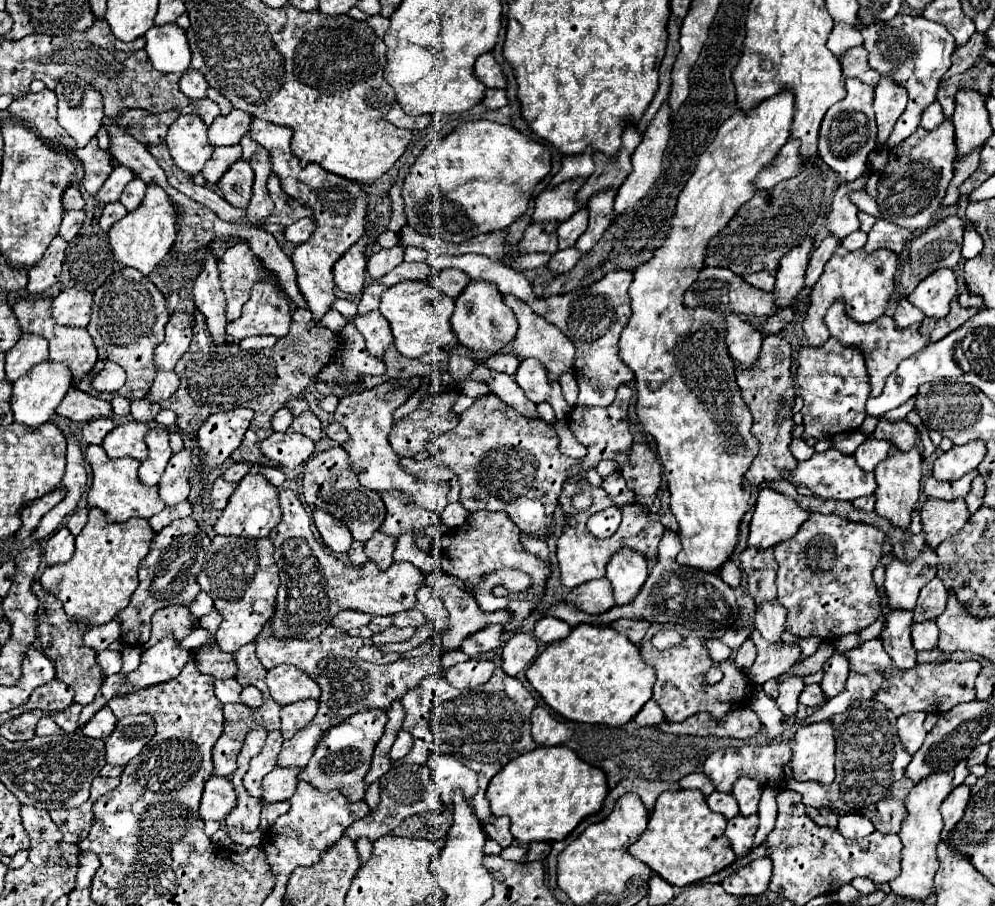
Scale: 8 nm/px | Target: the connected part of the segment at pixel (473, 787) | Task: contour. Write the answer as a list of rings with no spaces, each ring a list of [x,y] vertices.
[[[437,751],[437,753],[431,755],[427,765],[433,773],[433,779],[439,787],[439,793],[441,793],[445,807],[451,807],[453,787],[461,787],[465,799],[469,799],[477,793],[477,773],[473,769],[465,767],[453,755]]]

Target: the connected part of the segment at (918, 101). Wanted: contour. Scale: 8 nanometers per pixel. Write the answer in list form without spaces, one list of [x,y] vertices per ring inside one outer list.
[[[901,13],[895,15],[891,21],[865,27],[861,35],[865,39],[863,47],[869,51],[869,67],[875,69],[879,75],[891,77],[897,85],[905,87],[905,91],[909,93],[909,105],[905,109],[905,115],[897,121],[893,135],[889,137],[889,147],[895,147],[919,127],[921,111],[935,101],[939,81],[951,67],[951,55],[957,45],[953,35],[949,35],[949,31],[939,23],[927,21],[925,17]]]

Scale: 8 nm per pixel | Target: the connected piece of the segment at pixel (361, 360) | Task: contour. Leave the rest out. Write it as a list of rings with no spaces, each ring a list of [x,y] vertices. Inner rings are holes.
[[[349,321],[347,327],[339,333],[343,341],[341,349],[341,361],[333,363],[323,369],[319,375],[325,383],[355,383],[361,379],[361,375],[383,375],[385,373],[385,363],[369,355],[365,349],[365,341],[361,339],[361,333],[353,327]]]

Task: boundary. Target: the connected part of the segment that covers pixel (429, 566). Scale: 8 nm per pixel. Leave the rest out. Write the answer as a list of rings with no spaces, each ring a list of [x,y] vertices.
[[[405,531],[405,533],[399,535],[399,541],[397,541],[397,547],[395,547],[393,559],[395,561],[409,561],[415,567],[421,567],[421,571],[425,571],[425,575],[429,575],[429,573],[433,573],[437,569],[435,559],[431,555],[427,555],[425,551],[421,551],[415,545],[413,531]]]

